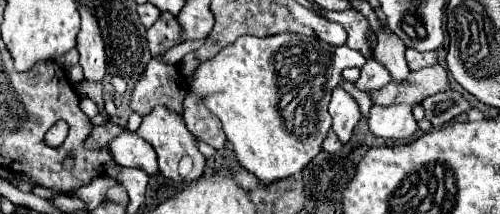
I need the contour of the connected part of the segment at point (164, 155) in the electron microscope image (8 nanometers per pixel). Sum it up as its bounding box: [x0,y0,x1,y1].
[137,107,205,183]

